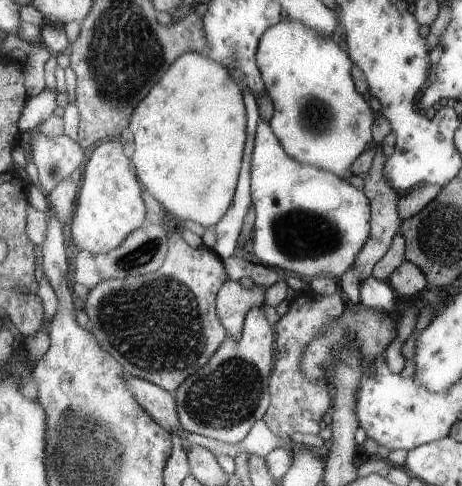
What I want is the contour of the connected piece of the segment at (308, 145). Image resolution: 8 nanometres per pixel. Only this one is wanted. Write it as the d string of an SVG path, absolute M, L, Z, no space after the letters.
M281 19L263 31L258 50L255 51L255 63L262 76L263 87L275 109L269 127L283 151L295 161L321 167L343 179L349 177L349 165L361 155L361 151L369 147L369 143L373 143L371 125L374 113L369 111L361 93L353 87L353 75L349 75L351 61L343 51L337 49L337 45L331 41L331 35L325 37L313 31L309 25L303 25L301 21Z

